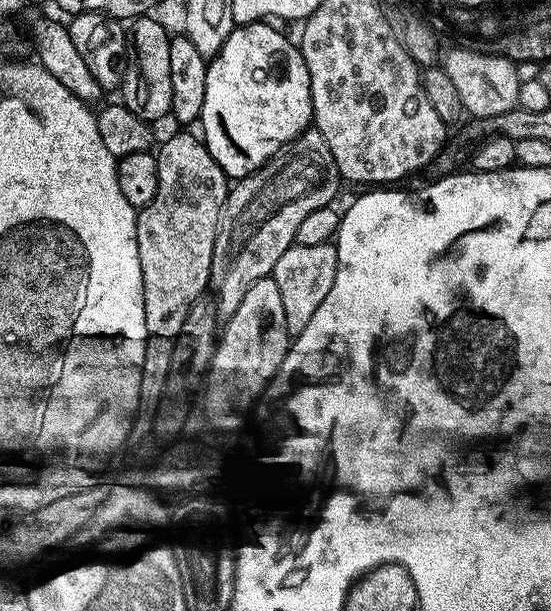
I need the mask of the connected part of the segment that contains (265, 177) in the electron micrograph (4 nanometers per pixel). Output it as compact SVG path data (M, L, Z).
M309 130L277 152L271 161L257 172L231 185L228 201L224 203L222 210L218 238L214 238L210 288L211 291L216 291L214 305L217 317L232 316L234 310L238 310L238 302L246 298L246 290L250 290L254 282L272 275L278 258L282 258L288 247L296 243L298 226L305 220L306 214L319 208L327 208L333 203L332 199L336 196L336 180L340 179L340 172L330 154L330 146L326 146L326 138L322 138L315 130Z

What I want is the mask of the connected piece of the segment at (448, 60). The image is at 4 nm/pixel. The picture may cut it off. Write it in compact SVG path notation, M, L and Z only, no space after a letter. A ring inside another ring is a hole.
M452 48L445 54L442 67L450 82L454 82L455 88L458 89L458 96L462 98L462 106L469 117L500 116L506 110L517 107L521 78L517 65L505 56L494 56L487 50L475 52L472 48Z

